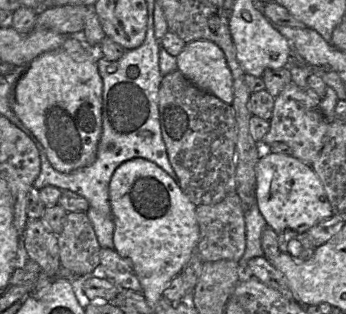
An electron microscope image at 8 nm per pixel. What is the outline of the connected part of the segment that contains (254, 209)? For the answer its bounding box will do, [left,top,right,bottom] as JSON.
[239,203,267,280]

